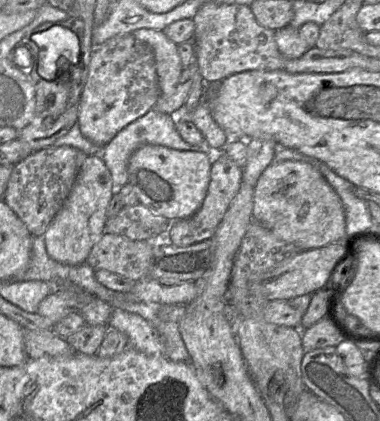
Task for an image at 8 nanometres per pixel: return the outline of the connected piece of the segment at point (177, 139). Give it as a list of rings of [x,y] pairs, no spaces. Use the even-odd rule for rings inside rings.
[[[151,109],[148,113],[124,127],[101,149],[100,156],[111,173],[114,192],[120,191],[120,189],[128,183],[129,159],[140,147],[144,145],[160,145],[181,151],[192,151],[195,149],[180,136],[176,129],[176,118],[180,114],[181,113],[173,116]]]

